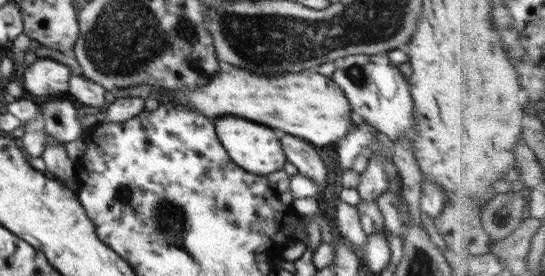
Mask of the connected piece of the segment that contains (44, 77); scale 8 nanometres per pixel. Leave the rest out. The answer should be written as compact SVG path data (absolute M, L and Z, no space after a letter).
M39 57L27 66L19 80L25 96L41 103L68 93L72 75L71 67L64 63L52 57Z

